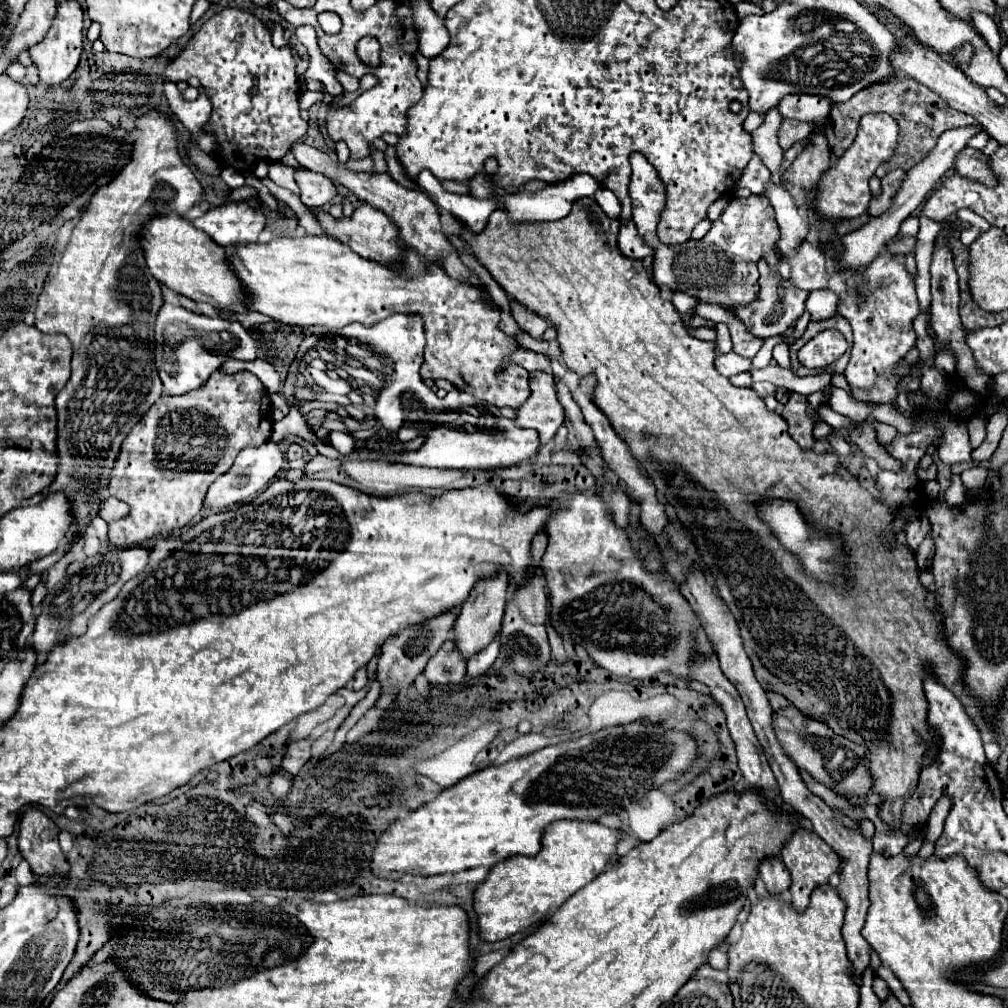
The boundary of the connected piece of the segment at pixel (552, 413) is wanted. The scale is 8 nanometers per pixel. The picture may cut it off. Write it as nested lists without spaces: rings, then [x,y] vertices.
[[[531,371],[529,373],[529,387],[531,395],[529,399],[515,409],[517,427],[535,429],[539,433],[541,445],[547,445],[557,429],[563,425],[563,407],[555,395],[555,383],[549,373],[543,371]]]

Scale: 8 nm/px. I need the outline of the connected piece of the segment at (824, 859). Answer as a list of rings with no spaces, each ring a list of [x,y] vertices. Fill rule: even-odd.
[[[799,827],[799,831],[795,835],[791,835],[791,839],[787,839],[787,843],[783,845],[783,851],[781,851],[781,859],[791,873],[789,893],[791,893],[791,903],[797,911],[805,911],[805,907],[809,905],[811,891],[817,885],[827,883],[829,875],[837,873],[839,863],[841,863],[837,853],[823,839],[819,839],[819,835],[815,835],[813,831],[807,831],[803,827]]]

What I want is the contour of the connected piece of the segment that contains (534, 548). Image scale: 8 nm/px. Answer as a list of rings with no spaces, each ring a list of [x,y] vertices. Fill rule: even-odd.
[[[539,531],[539,535],[535,535],[535,539],[531,541],[531,557],[535,559],[537,567],[545,549],[547,549],[547,531]]]

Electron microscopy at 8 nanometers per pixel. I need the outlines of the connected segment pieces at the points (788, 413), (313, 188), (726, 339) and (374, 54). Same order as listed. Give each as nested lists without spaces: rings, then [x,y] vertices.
[[[791,393],[781,417],[789,425],[789,435],[803,449],[811,449],[815,443],[815,437],[813,437],[813,421],[811,417],[807,417],[807,397]]]
[[[301,169],[295,173],[295,179],[297,179],[297,185],[301,189],[301,201],[307,209],[323,209],[337,195],[335,185],[321,173]]]
[[[717,323],[713,329],[715,329],[715,333],[717,333],[717,349],[719,349],[721,353],[729,353],[729,351],[733,349],[733,345],[731,345],[731,337],[729,337],[727,325],[725,325],[725,323]]]
[[[371,37],[361,39],[357,43],[357,55],[367,65],[379,65],[381,63],[381,59],[379,59],[379,41],[371,39]]]

